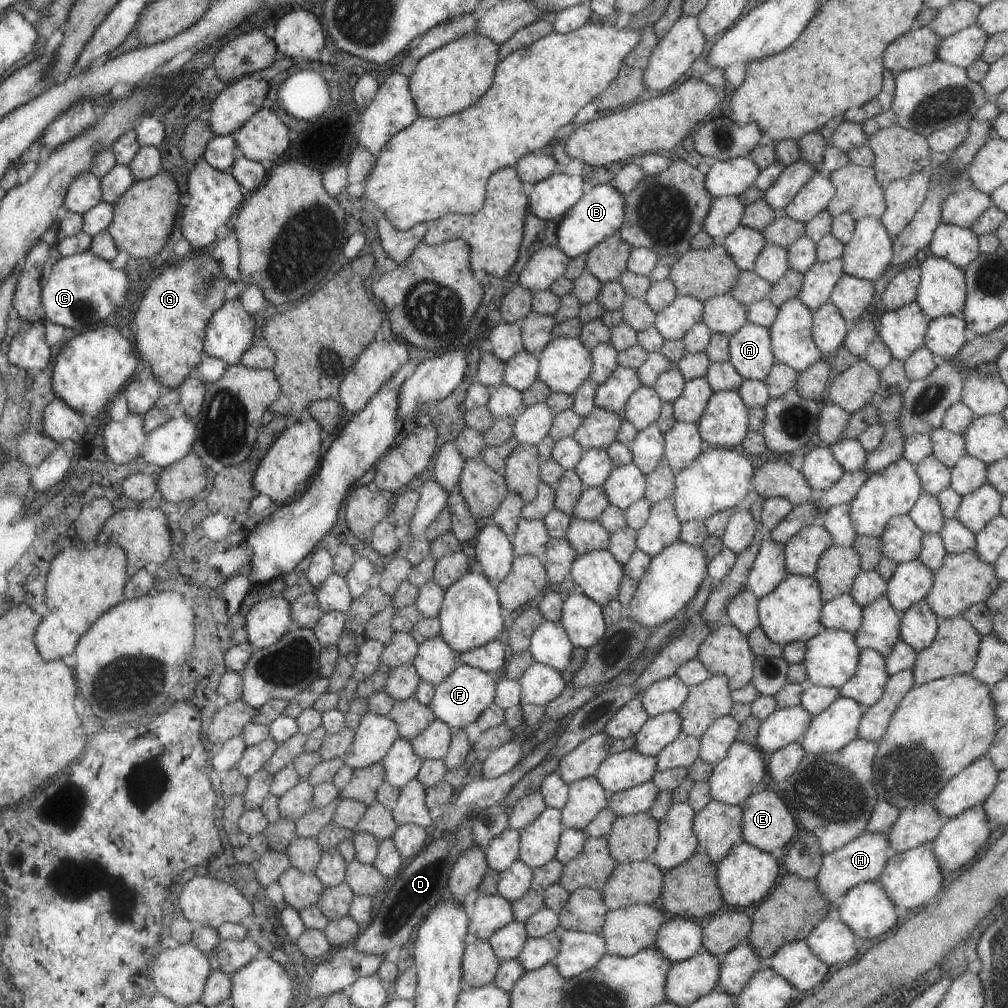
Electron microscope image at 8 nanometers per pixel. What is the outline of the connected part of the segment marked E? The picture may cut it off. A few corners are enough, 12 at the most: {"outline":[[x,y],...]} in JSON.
{"outline":[[769,788],[751,793],[740,842],[770,853],[788,847],[791,812]]}

